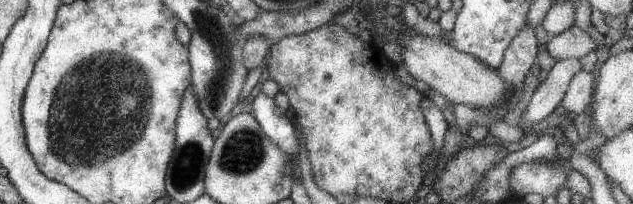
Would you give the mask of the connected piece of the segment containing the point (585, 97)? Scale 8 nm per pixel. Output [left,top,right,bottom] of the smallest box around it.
[560,70,593,116]

